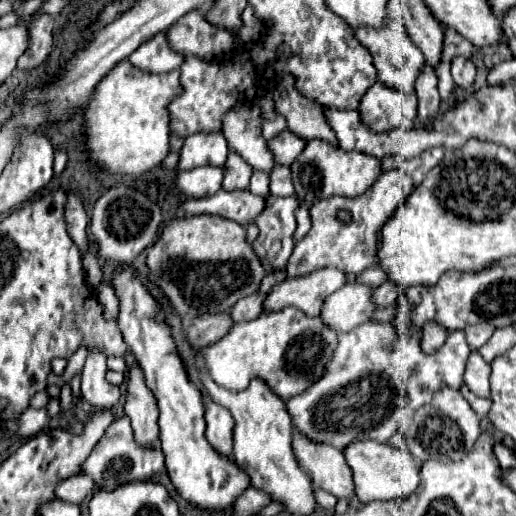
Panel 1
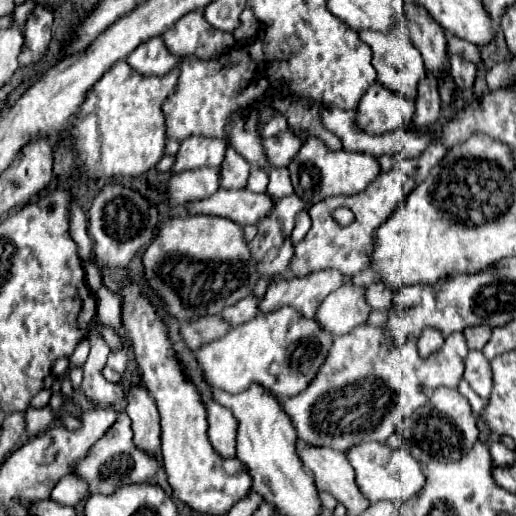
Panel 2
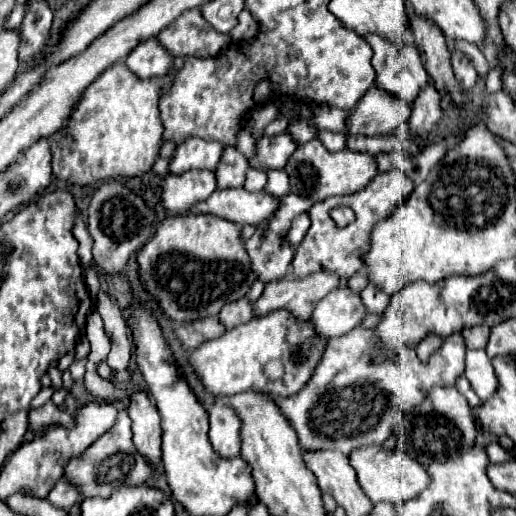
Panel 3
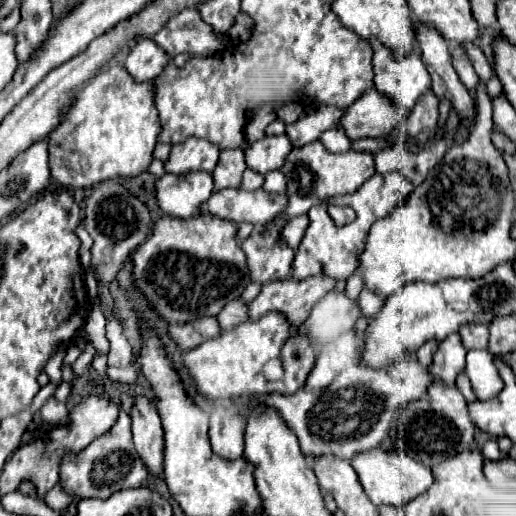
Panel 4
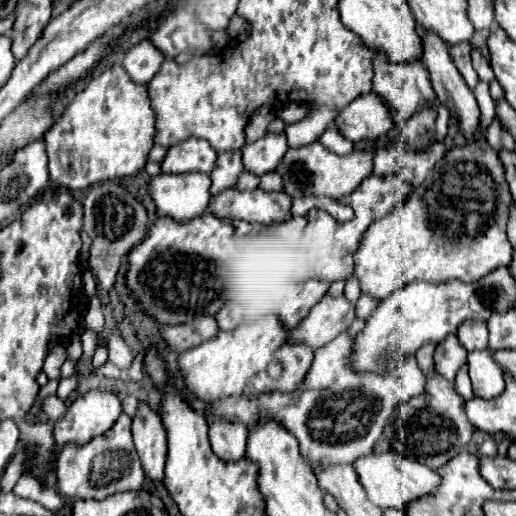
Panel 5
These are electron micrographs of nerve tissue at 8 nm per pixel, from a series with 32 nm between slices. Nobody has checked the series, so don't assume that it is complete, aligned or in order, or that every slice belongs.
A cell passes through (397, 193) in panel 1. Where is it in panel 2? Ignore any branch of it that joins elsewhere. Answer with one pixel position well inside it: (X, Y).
(328, 247)

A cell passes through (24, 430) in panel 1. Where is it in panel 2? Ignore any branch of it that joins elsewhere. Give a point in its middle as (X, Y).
(37, 421)

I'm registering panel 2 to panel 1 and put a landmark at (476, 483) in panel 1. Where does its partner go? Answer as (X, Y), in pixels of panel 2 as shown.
(476, 483)

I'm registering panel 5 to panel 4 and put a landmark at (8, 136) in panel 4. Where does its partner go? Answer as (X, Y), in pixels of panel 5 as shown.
(8, 136)

